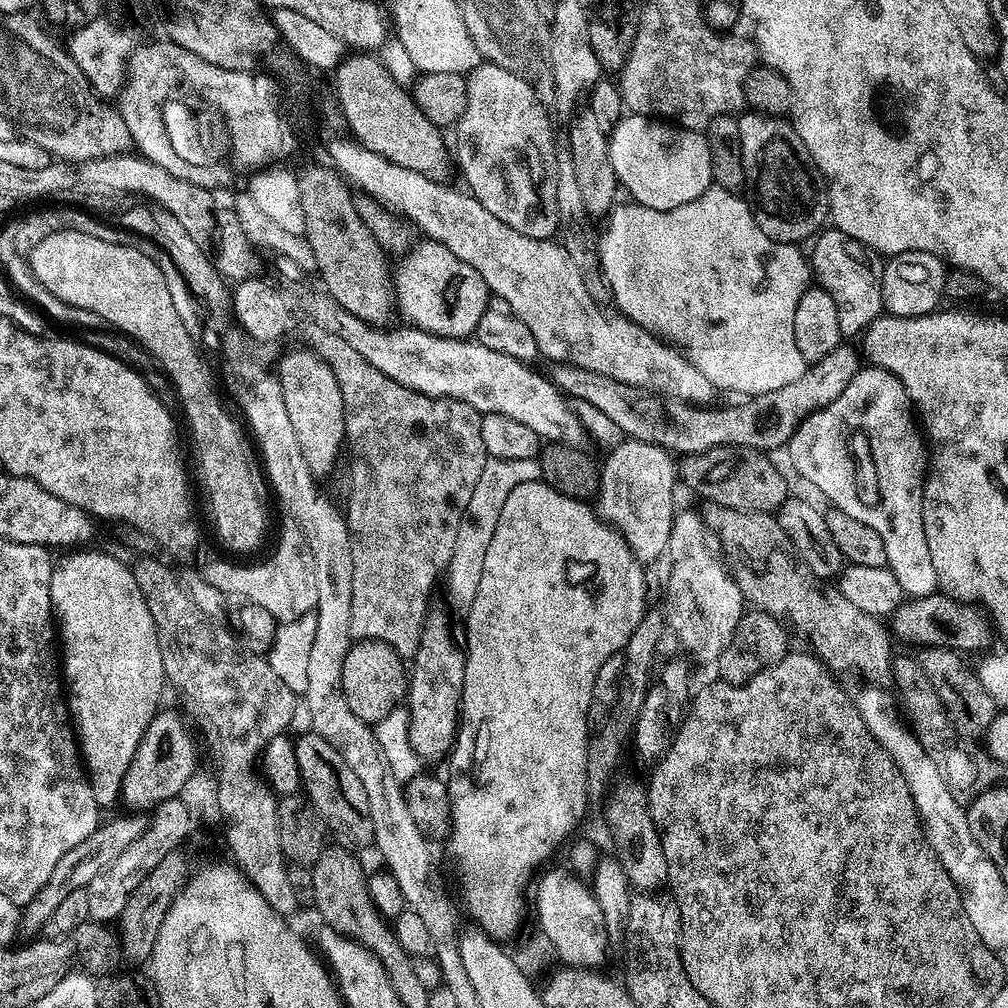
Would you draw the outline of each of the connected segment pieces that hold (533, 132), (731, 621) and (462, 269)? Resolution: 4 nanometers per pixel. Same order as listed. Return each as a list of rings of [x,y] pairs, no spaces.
[[[481,62],[467,73],[464,81],[464,109],[454,125],[454,133],[456,132],[454,160],[455,163],[456,160],[460,163],[460,172],[464,175],[465,182],[468,183],[467,191],[479,204],[486,206],[486,210],[490,210],[490,214],[494,214],[494,218],[498,218],[498,222],[506,222],[506,226],[518,230],[518,234],[526,234],[526,238],[534,238],[535,240],[552,240],[557,235],[557,224],[562,213],[562,207],[560,207],[562,185],[556,177],[556,149],[558,144],[557,141],[552,141],[552,120],[544,108],[547,108],[545,101],[541,100],[537,92],[525,80],[510,74],[510,70],[502,70],[502,66]]]
[[[682,510],[675,513],[666,551],[668,593],[664,596],[664,612],[668,615],[669,626],[676,631],[677,642],[698,663],[715,665],[722,650],[730,646],[732,636],[740,625],[740,617],[746,611],[746,604],[727,568],[714,552],[712,557],[704,536],[706,529],[699,515]]]
[[[424,242],[428,244],[420,244],[400,265],[396,268],[396,296],[394,292],[394,304],[400,307],[400,312],[405,316],[407,323],[413,328],[420,328],[424,332],[428,332],[430,335],[444,336],[450,339],[468,338],[473,335],[478,326],[478,318],[482,318],[482,314],[490,306],[490,293],[486,282],[478,274],[478,270],[474,270],[474,266],[466,266],[466,262],[462,262],[462,258],[458,258],[454,254],[450,254],[450,250],[446,250],[446,246],[437,244],[435,242]]]

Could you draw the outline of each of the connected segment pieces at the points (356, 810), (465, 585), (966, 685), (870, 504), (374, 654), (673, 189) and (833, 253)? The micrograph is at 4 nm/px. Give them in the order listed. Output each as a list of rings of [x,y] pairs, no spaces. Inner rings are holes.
[[[315,734],[297,739],[295,746],[303,791],[315,808],[317,817],[323,823],[325,820],[332,827],[333,834],[340,839],[337,840],[339,847],[349,850],[371,849],[375,842],[374,824],[370,820],[370,805],[366,800],[366,792],[357,776],[344,764],[334,748]]]
[[[489,459],[488,465],[482,470],[482,478],[478,478],[478,486],[474,486],[474,494],[470,494],[470,506],[466,506],[446,564],[448,590],[452,594],[453,604],[460,610],[466,610],[472,605],[478,594],[478,582],[482,582],[482,566],[486,566],[486,550],[490,547],[490,538],[494,538],[498,514],[502,514],[502,502],[510,498],[510,490],[514,490],[514,486],[522,486],[522,482],[534,482],[538,479],[541,479],[539,459]]]
[[[925,648],[918,656],[922,670],[926,678],[930,678],[930,686],[938,694],[938,698],[946,703],[944,715],[948,717],[948,723],[957,733],[960,732],[965,741],[976,742],[987,737],[988,727],[994,722],[998,709],[990,694],[982,686],[979,675],[968,669],[968,664],[959,651],[951,648]]]
[[[861,367],[830,406],[801,422],[786,445],[787,452],[797,474],[806,483],[813,484],[832,503],[835,511],[850,514],[850,518],[858,518],[858,522],[866,522],[866,526],[871,526],[882,537],[882,543],[886,545],[887,568],[894,578],[898,578],[898,586],[902,586],[905,597],[930,596],[937,591],[934,562],[930,562],[930,546],[926,546],[926,530],[922,526],[924,481],[930,468],[930,452],[914,415],[912,399],[898,376],[885,368]]]
[[[380,640],[353,643],[342,662],[341,688],[344,691],[344,703],[354,716],[371,726],[380,724],[391,712],[401,707],[408,682],[405,661],[393,648]]]
[[[635,114],[625,115],[610,134],[608,153],[616,171],[616,179],[622,185],[623,191],[625,188],[632,195],[629,197],[635,203],[659,212],[670,211],[695,200],[714,184],[707,135],[690,128],[673,126],[659,118]]]
[[[835,230],[821,231],[815,237],[814,243],[816,245],[812,248],[812,256],[810,252],[811,275],[821,291],[828,294],[834,302],[838,312],[838,326],[840,327],[841,337],[852,338],[848,336],[856,335],[856,337],[859,337],[869,324],[873,324],[882,315],[882,309],[884,308],[884,299],[880,289],[880,272],[877,269],[872,269],[872,264],[868,261],[868,256],[870,257],[869,249],[859,244],[854,238]]]

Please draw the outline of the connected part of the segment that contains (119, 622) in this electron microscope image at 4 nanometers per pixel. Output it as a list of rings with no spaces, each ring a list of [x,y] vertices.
[[[76,550],[73,556],[68,556],[64,561],[55,565],[52,581],[50,582],[50,598],[52,599],[52,610],[55,623],[58,625],[58,640],[64,643],[64,660],[62,656],[62,684],[66,689],[66,703],[70,713],[71,723],[74,725],[76,739],[78,741],[78,751],[82,757],[83,767],[86,769],[86,779],[92,785],[92,797],[96,799],[97,805],[104,805],[104,802],[116,802],[120,791],[120,782],[124,779],[124,774],[130,762],[134,758],[137,748],[140,746],[140,739],[144,736],[144,731],[148,729],[148,724],[158,711],[156,703],[160,700],[160,691],[166,685],[164,674],[164,659],[158,646],[158,636],[156,628],[152,625],[152,616],[148,612],[148,607],[144,602],[139,588],[136,585],[136,577],[131,571],[128,572],[125,566],[112,556],[107,556],[104,552],[84,552],[88,550]]]

